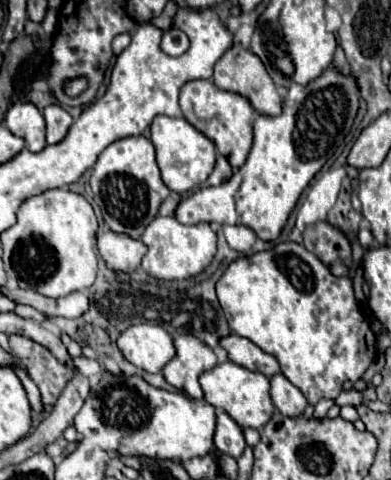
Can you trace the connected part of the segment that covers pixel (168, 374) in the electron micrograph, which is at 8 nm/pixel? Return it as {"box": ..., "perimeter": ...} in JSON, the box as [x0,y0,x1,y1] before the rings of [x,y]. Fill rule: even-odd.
{"box":[163,335,217,399],"perimeter":[[[181,335],[175,339],[177,357],[163,369],[163,377],[175,389],[181,389],[191,399],[203,399],[199,375],[217,365],[215,353],[197,337]]]}

